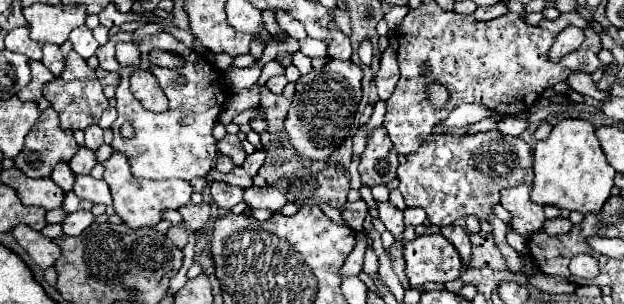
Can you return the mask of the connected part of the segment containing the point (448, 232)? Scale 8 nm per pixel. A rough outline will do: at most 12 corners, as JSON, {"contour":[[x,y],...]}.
{"contour":[[445,226],[441,234],[455,246],[469,268],[471,242],[461,226]]}

